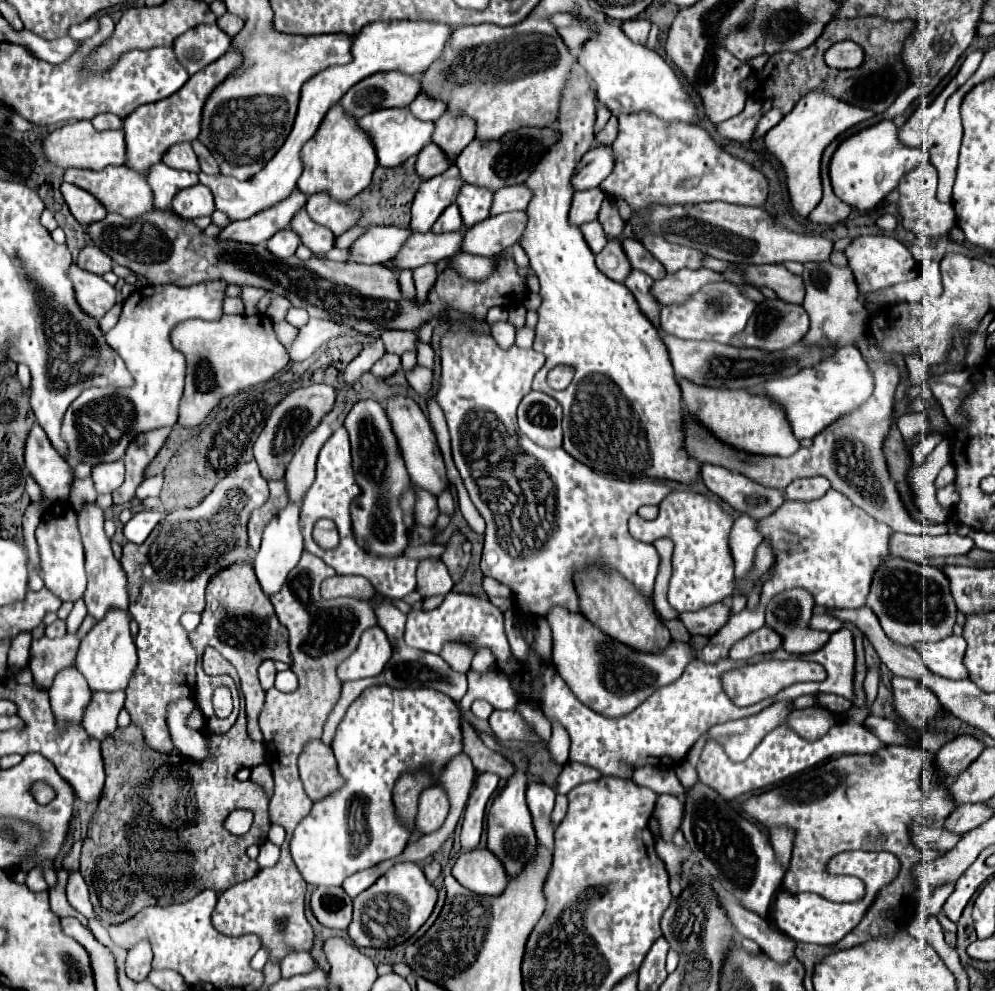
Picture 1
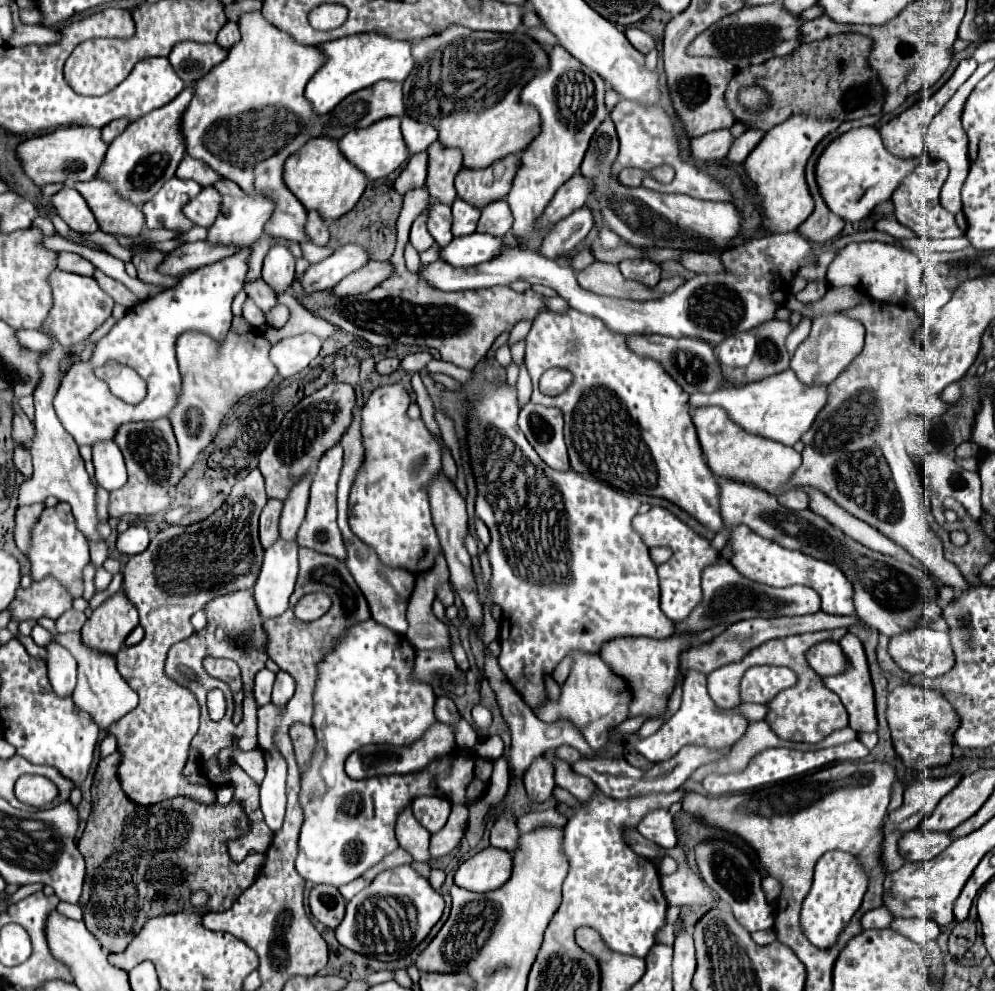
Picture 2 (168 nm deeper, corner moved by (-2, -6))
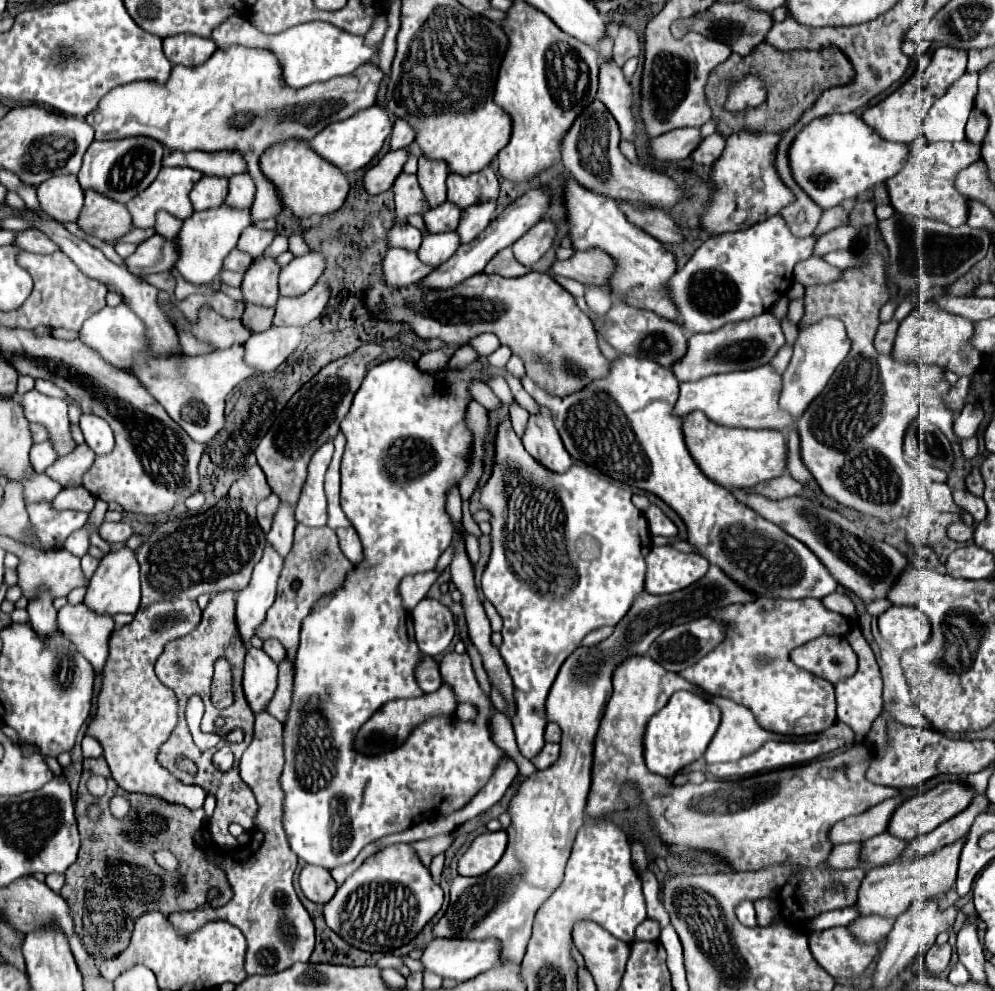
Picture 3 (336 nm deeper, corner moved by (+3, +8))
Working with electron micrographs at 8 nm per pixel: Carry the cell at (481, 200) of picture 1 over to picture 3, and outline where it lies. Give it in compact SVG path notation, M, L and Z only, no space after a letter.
M444 202L442 206L428 210L424 214L424 224L430 234L452 232L458 226L458 220L460 220L460 210L450 202Z

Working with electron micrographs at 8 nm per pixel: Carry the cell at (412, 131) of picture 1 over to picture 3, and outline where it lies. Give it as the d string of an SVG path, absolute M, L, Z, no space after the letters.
M374 104L374 106L358 112L358 116L350 116L346 120L326 126L308 144L318 156L328 160L330 164L340 168L342 172L354 172L358 168L364 168L378 154L378 150L382 148L382 144L390 136L390 132L392 132L392 124L390 124L386 108Z

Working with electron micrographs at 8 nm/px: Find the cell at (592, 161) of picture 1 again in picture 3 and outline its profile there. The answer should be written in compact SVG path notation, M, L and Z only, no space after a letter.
M534 188L534 190L526 192L524 196L520 196L512 204L508 204L504 208L504 212L500 216L496 216L476 240L472 240L470 244L462 244L458 248L458 252L446 264L440 264L438 268L434 268L434 272L430 272L430 276L424 276L420 280L420 284L430 284L430 288L438 288L438 292L440 292L442 288L454 288L454 284L460 284L462 280L466 280L474 274L480 274L494 254L498 254L506 246L512 246L520 236L524 236L542 218L542 214L546 212L548 200L550 200L550 194L544 188Z

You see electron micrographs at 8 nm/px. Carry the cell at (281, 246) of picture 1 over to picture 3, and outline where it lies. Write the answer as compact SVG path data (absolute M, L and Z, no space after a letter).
M256 258L240 284L242 302L256 306L274 306L278 300L278 274L274 258Z

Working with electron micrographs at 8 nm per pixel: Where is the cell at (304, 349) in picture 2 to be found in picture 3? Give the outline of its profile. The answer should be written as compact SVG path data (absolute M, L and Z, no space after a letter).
M272 326L266 332L252 334L244 342L244 360L258 372L276 370L300 344L302 328L294 326Z

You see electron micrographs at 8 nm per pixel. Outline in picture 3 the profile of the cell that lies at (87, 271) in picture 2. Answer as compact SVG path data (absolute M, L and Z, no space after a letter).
M34 228L18 232L14 238L14 246L22 248L26 252L32 252L32 254L52 254L58 250L58 246L46 234L42 234L40 230L34 230Z

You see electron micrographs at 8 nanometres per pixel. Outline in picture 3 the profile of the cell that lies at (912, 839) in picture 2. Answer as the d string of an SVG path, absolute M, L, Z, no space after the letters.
M888 832L878 834L866 842L862 842L862 852L860 852L860 860L862 866L886 866L898 860L898 856L902 854L902 850L908 846L908 842L898 840L894 836L890 836Z

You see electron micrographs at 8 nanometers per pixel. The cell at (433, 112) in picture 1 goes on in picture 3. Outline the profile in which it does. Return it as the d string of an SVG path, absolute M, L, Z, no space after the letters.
M398 118L390 136L390 150L400 150L400 148L410 146L414 142L414 134L416 134L414 128L406 120Z

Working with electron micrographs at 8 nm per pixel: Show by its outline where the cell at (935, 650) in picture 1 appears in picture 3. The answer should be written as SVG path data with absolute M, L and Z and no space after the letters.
M890 606L878 616L882 638L896 650L910 650L930 638L930 620L914 606Z

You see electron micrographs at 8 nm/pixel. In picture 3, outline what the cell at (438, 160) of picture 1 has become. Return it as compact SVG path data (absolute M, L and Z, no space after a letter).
M402 148L402 150L396 150L396 152L388 152L370 170L366 170L366 174L362 178L364 186L366 186L366 192L370 192L370 196L374 196L378 192L390 190L394 180L402 172L406 160L408 160L408 148Z

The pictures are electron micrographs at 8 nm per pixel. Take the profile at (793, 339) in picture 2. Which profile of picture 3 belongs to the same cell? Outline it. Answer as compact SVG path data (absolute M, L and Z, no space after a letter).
M786 344L786 346L782 346L782 348L780 348L780 352L774 356L774 360L770 362L770 366L774 368L774 372L782 374L782 372L786 370L786 366L788 366L790 358L792 358L792 348Z

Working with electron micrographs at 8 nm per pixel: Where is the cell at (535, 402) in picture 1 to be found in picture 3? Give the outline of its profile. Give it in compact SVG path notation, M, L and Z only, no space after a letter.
M542 408L538 416L530 416L522 442L528 454L534 456L534 460L538 460L544 468L550 468L550 472L564 474L572 466L572 458L566 452L546 408Z

